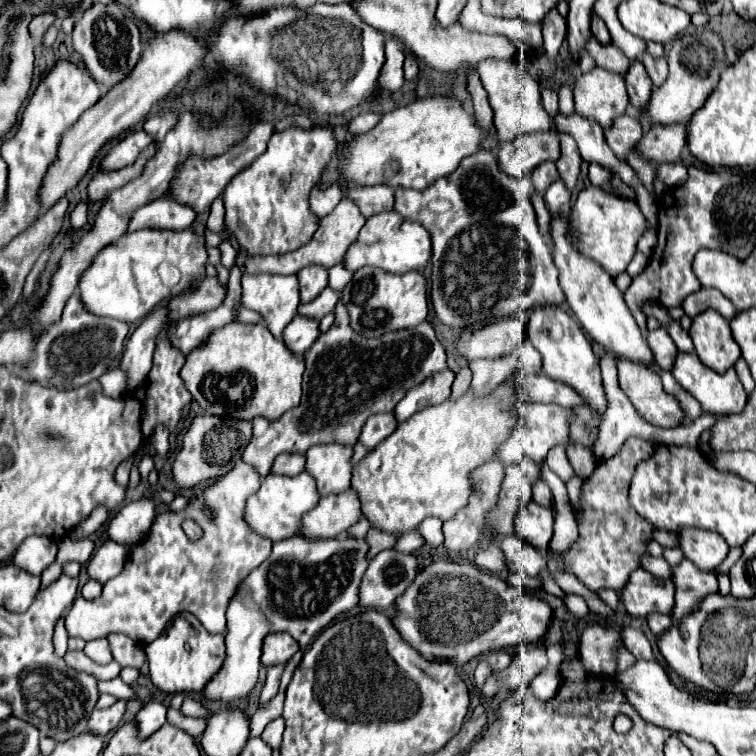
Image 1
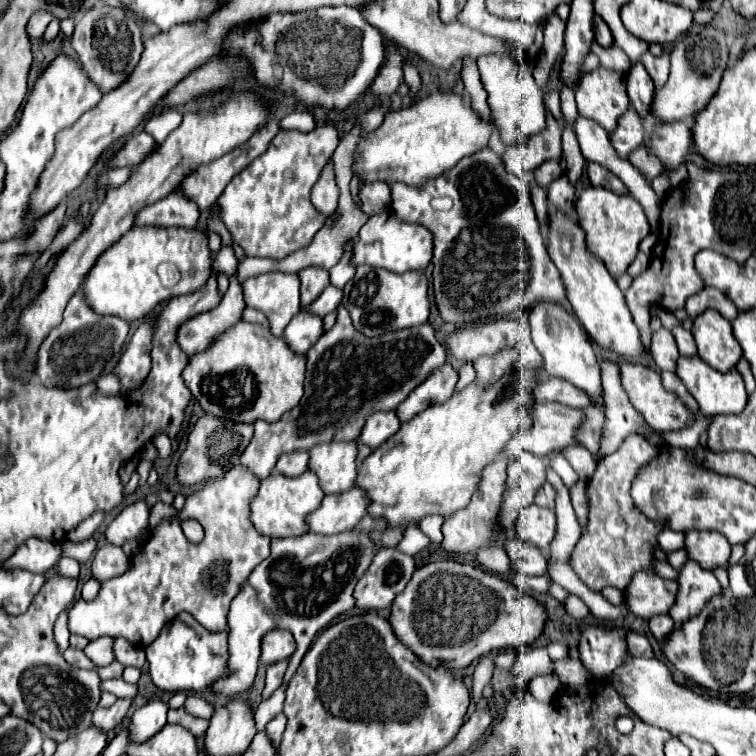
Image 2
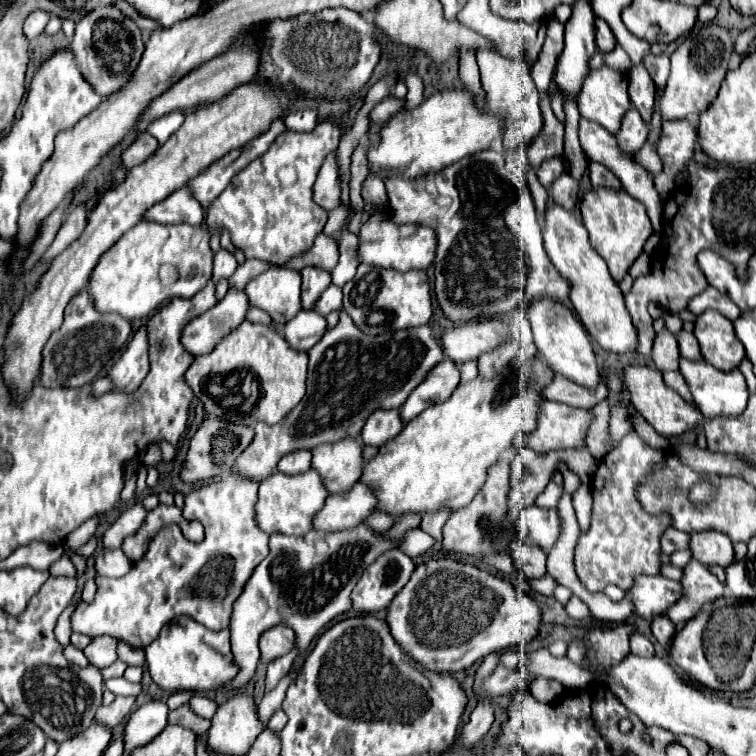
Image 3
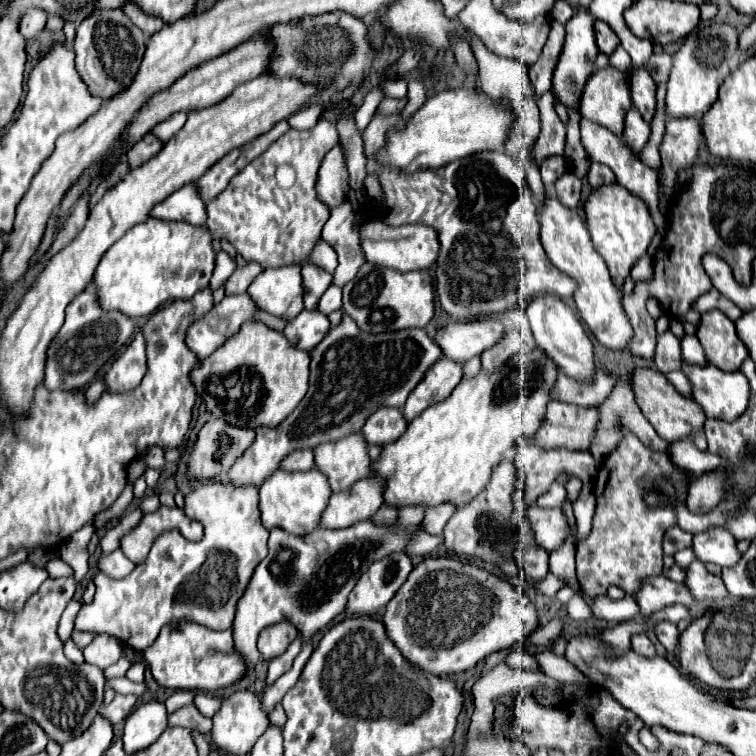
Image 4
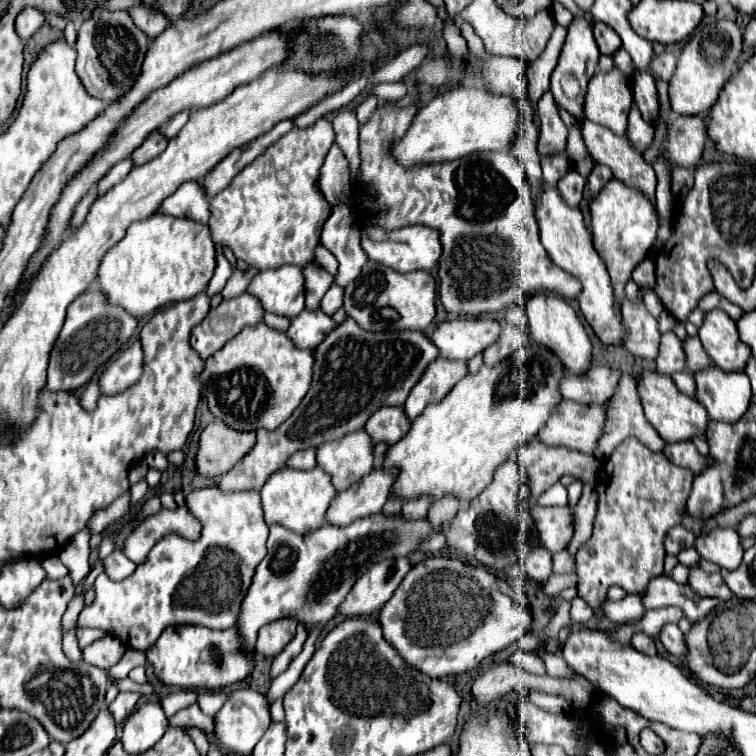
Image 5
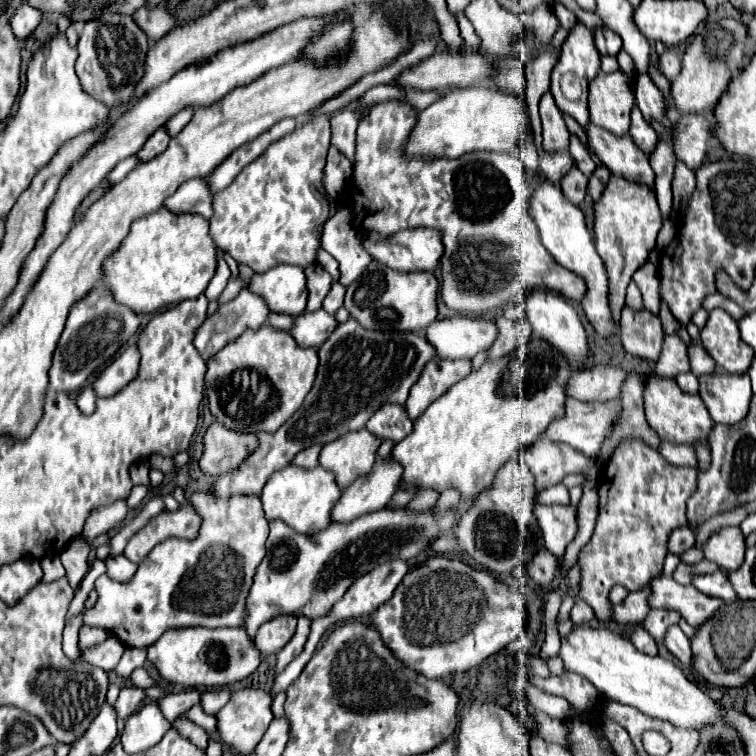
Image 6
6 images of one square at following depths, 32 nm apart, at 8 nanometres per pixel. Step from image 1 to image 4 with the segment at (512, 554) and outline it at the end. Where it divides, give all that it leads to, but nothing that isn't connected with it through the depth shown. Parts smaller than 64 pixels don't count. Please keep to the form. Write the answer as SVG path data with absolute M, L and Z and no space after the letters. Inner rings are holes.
M516 544L514 558L516 558L518 568L524 572L528 580L536 582L548 574L548 552L540 546L520 548L520 544Z

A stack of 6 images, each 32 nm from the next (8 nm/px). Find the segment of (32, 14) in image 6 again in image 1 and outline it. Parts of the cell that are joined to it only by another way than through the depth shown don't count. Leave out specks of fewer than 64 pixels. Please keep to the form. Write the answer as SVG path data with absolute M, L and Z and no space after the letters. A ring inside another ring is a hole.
M38 14L38 16L34 16L32 22L30 22L30 34L32 34L36 40L40 40L40 38L44 36L44 32L52 26L54 20L56 20L54 14Z

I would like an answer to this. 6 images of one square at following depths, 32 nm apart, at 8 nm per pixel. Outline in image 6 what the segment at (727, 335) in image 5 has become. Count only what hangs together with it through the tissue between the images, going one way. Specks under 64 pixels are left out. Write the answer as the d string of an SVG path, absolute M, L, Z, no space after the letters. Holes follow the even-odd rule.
M712 310L708 314L708 320L700 330L700 340L716 366L724 372L742 374L754 358L752 348L740 340L736 320L732 320L724 310Z

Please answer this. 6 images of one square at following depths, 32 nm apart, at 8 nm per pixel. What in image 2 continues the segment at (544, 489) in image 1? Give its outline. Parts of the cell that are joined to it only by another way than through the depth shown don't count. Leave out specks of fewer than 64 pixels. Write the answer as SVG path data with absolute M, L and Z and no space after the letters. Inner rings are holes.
M546 482L546 484L542 484L540 486L540 492L536 492L536 504L540 504L540 506L544 506L544 508L554 508L554 498L556 498L556 492L554 492L554 488Z

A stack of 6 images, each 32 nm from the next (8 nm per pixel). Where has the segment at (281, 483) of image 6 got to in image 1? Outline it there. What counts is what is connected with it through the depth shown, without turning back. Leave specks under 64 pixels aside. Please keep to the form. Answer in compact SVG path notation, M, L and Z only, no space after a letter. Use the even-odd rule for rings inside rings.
M302 472L300 476L276 476L268 474L262 478L260 490L248 498L248 504L244 508L244 522L264 538L270 538L272 542L284 540L296 534L302 516L318 504L320 496L316 492L316 482L308 472Z

